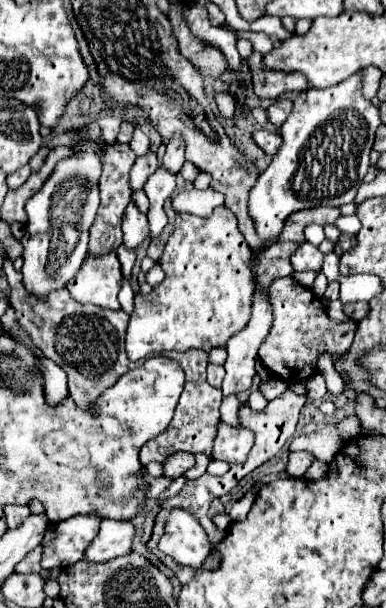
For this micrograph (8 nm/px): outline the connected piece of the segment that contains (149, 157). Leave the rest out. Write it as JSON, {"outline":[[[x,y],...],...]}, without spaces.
{"outline":[[[148,150],[148,154],[144,154],[144,156],[138,156],[132,170],[130,170],[130,186],[132,186],[132,190],[140,190],[144,186],[146,178],[152,172],[156,172],[158,166],[160,166],[160,162],[158,162],[158,158],[156,158],[156,154],[152,150]]]}

